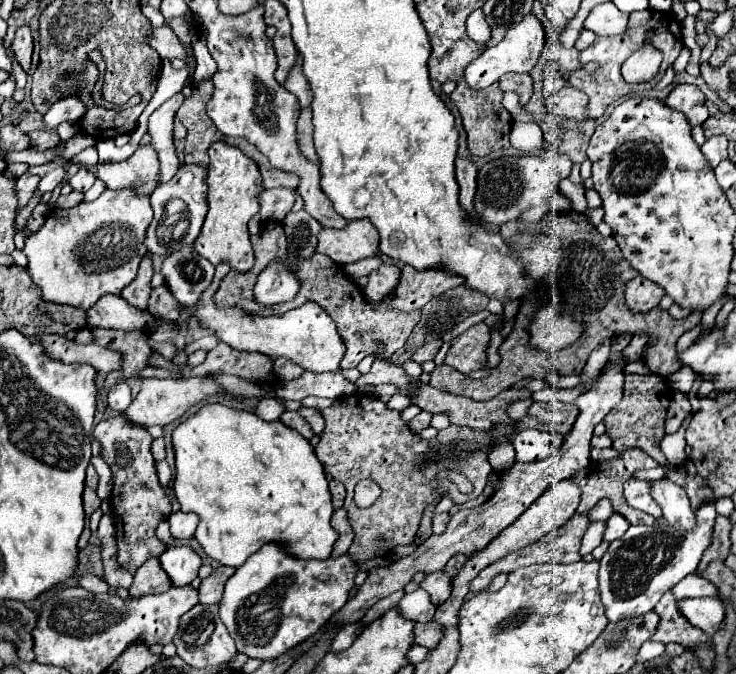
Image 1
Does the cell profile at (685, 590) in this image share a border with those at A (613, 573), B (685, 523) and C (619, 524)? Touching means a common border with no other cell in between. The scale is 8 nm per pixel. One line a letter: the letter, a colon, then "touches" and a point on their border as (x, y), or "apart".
A: touches (682, 578)
B: apart
C: apart

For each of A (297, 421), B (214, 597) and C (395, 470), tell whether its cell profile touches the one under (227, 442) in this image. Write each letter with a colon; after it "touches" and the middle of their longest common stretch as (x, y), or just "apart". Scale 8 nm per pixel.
A: touches (294, 429)
B: touches (228, 565)
C: touches (320, 460)

